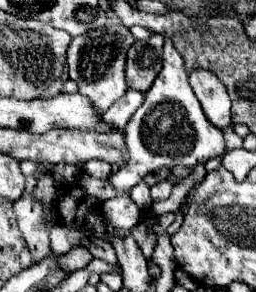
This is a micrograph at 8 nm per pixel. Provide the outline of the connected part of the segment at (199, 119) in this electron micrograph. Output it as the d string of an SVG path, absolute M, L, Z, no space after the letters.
M164 37L162 71L156 77L156 81L152 83L150 91L144 93L144 103L132 115L130 123L126 125L124 135L126 135L126 145L130 151L130 163L126 167L118 169L114 175L114 181L110 181L120 191L120 195L102 203L104 217L116 229L132 229L134 225L140 223L140 211L128 199L128 189L134 187L144 175L148 175L160 167L174 167L174 165L196 167L200 163L206 163L208 159L222 155L226 149L222 131L206 119L190 83L188 83L184 59L176 51L172 39L168 39L168 37Z

